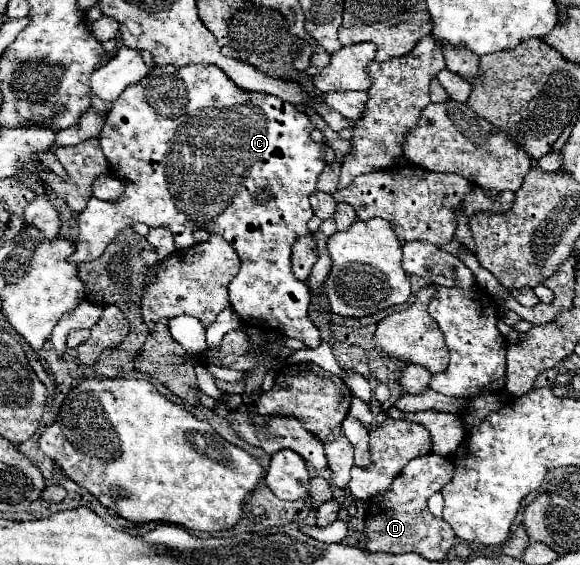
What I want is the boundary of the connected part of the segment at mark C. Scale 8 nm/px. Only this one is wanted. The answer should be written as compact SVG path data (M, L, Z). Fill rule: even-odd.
M157 65L153 67L143 83L133 83L131 87L127 87L127 91L123 91L119 95L119 99L111 105L109 113L107 113L107 121L99 133L99 141L101 141L101 149L103 155L107 157L109 163L109 171L111 175L119 177L119 181L123 181L125 191L123 191L123 199L119 199L119 203L111 203L111 201L101 201L91 197L87 207L83 209L83 213L79 215L79 235L77 235L77 251L71 255L71 261L81 263L81 261L93 261L97 259L107 245L115 239L115 233L119 233L123 227L133 227L137 223L145 223L148 227L167 227L173 231L173 239L175 239L175 249L187 249L195 245L193 233L197 229L205 229L209 233L221 235L239 255L241 259L241 271L237 273L237 277L231 281L229 285L229 299L231 299L231 307L233 311L241 317L241 321L249 323L249 325L261 325L263 329L279 329L281 333L285 333L287 337L299 339L303 341L309 349L315 349L321 345L321 335L319 329L313 325L313 321L307 315L307 307L311 301L311 293L305 281L295 279L293 271L291 271L291 245L295 243L297 237L303 237L309 233L307 229L307 221L313 217L313 209L309 205L309 195L315 191L317 185L317 177L321 175L323 167L327 165L323 159L323 149L327 147L327 143L315 143L311 139L311 131L315 129L313 121L299 111L293 103L289 101L281 101L279 97L267 95L267 93L251 93L251 91L243 91L239 89L219 67L215 65L187 65L187 67L175 67L175 65ZM259 191L269 191L271 199L267 203L255 203L253 195Z

